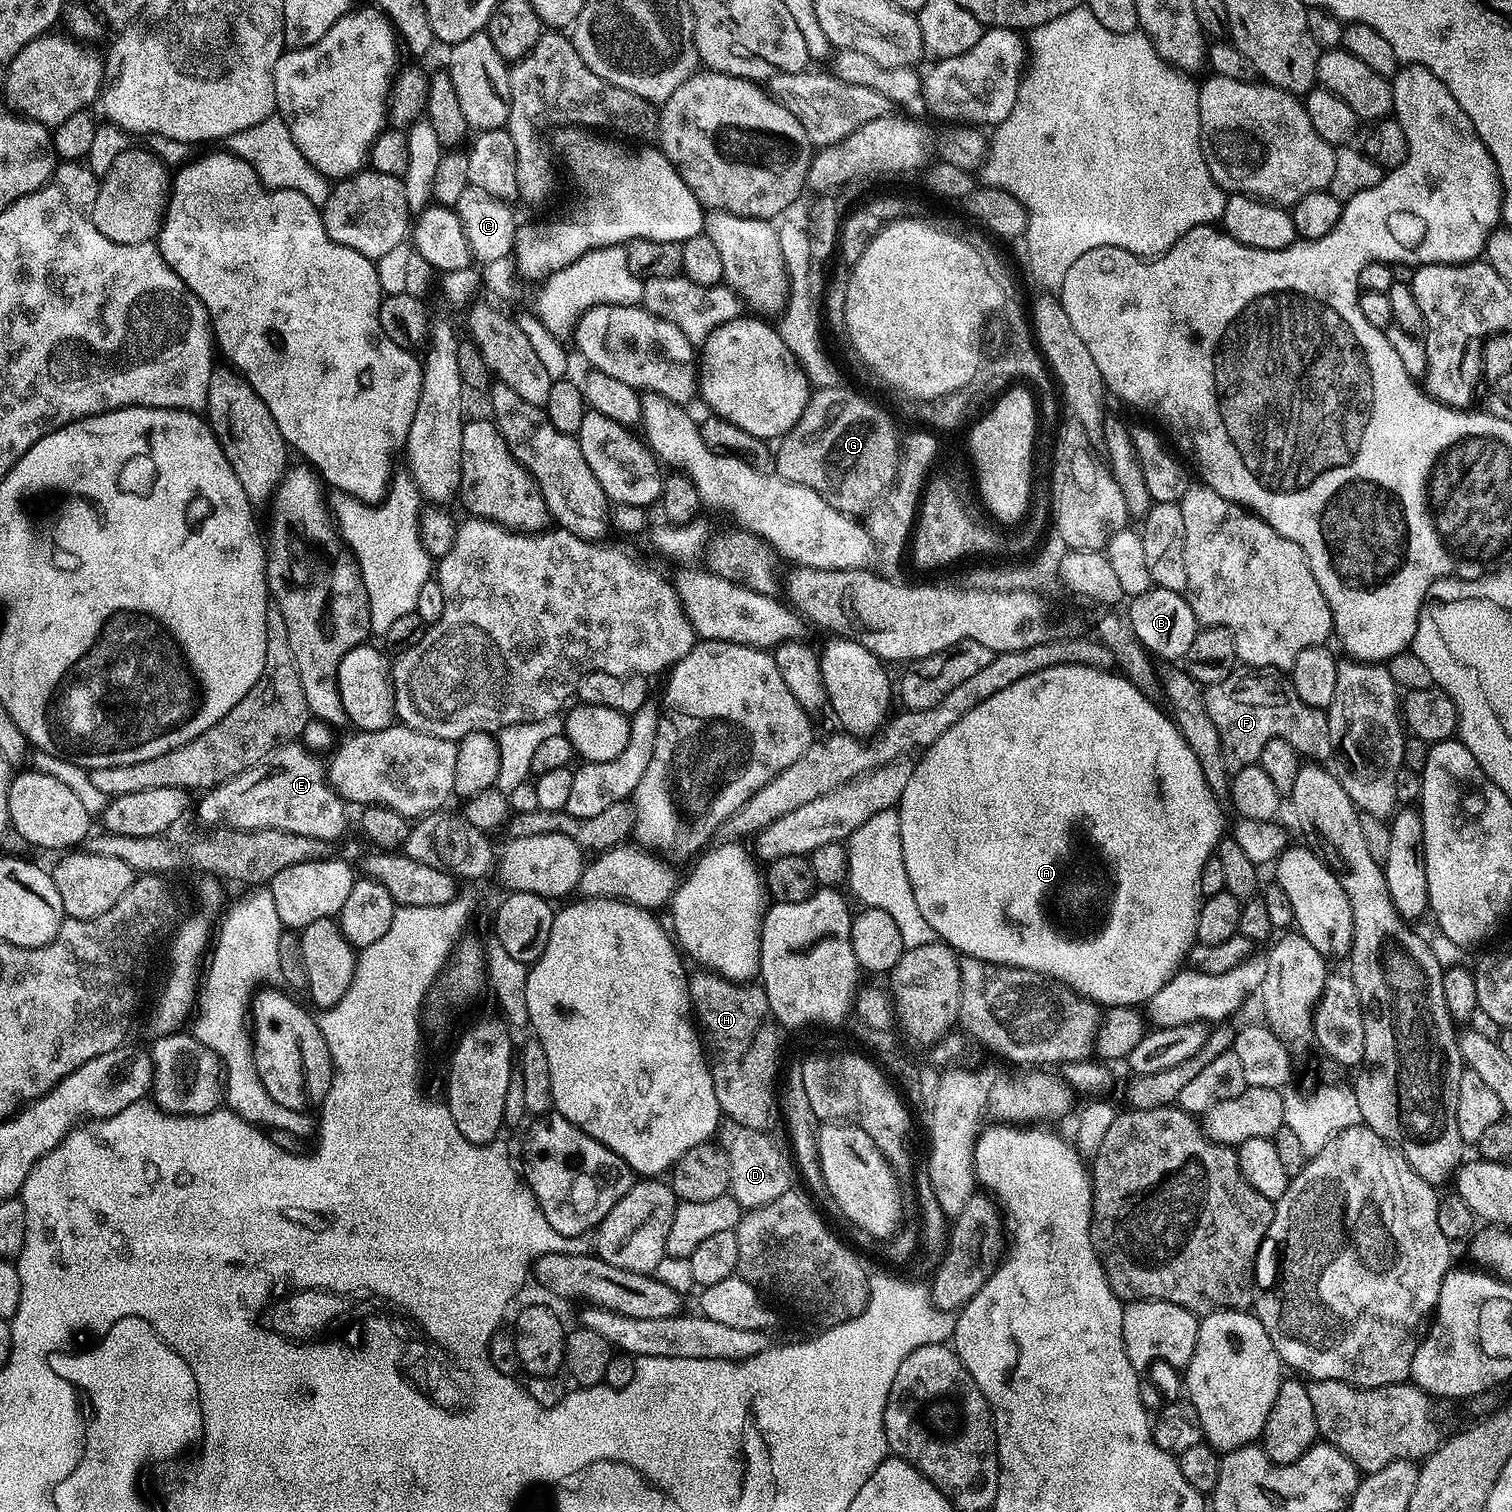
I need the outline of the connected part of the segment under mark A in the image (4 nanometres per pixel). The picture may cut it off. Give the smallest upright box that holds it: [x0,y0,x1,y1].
[898,665,1226,1006]

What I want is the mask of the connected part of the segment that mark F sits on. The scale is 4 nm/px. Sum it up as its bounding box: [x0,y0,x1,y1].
[1204,670,1333,769]

